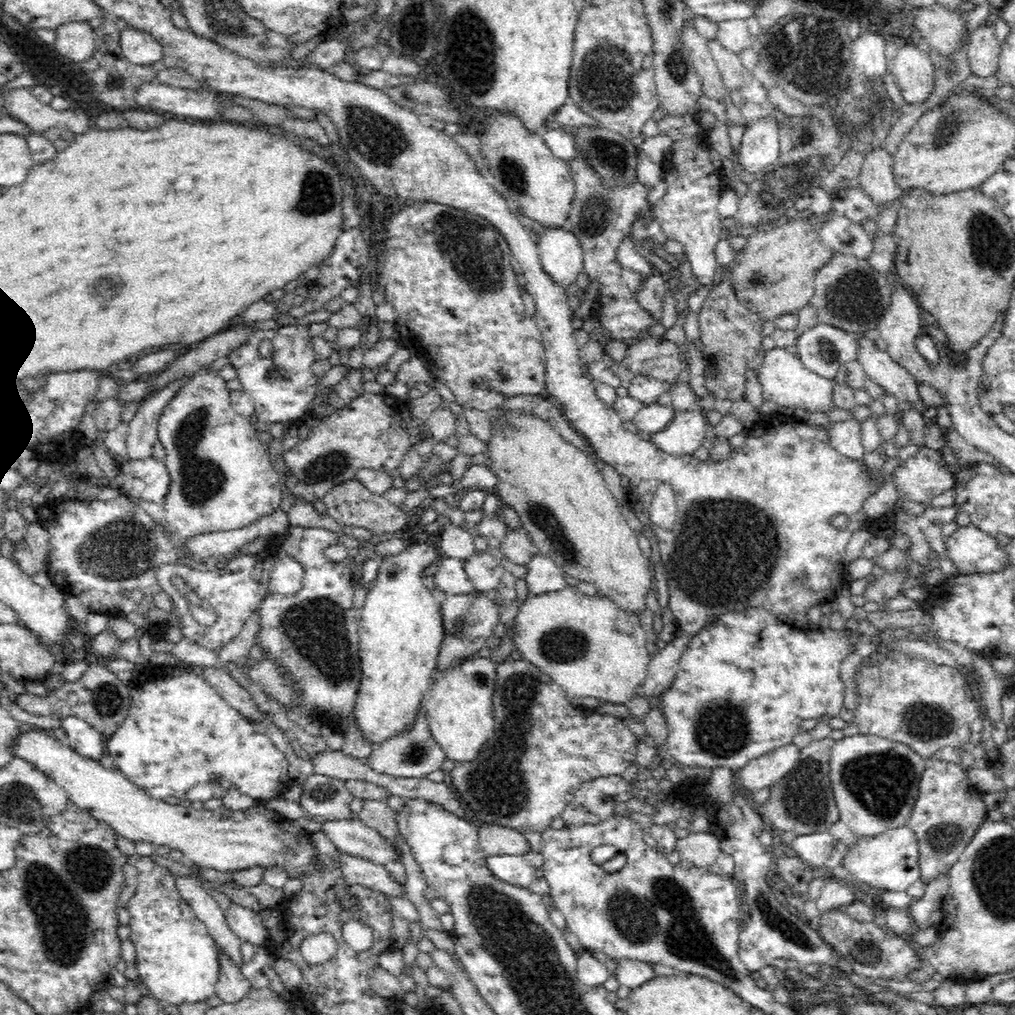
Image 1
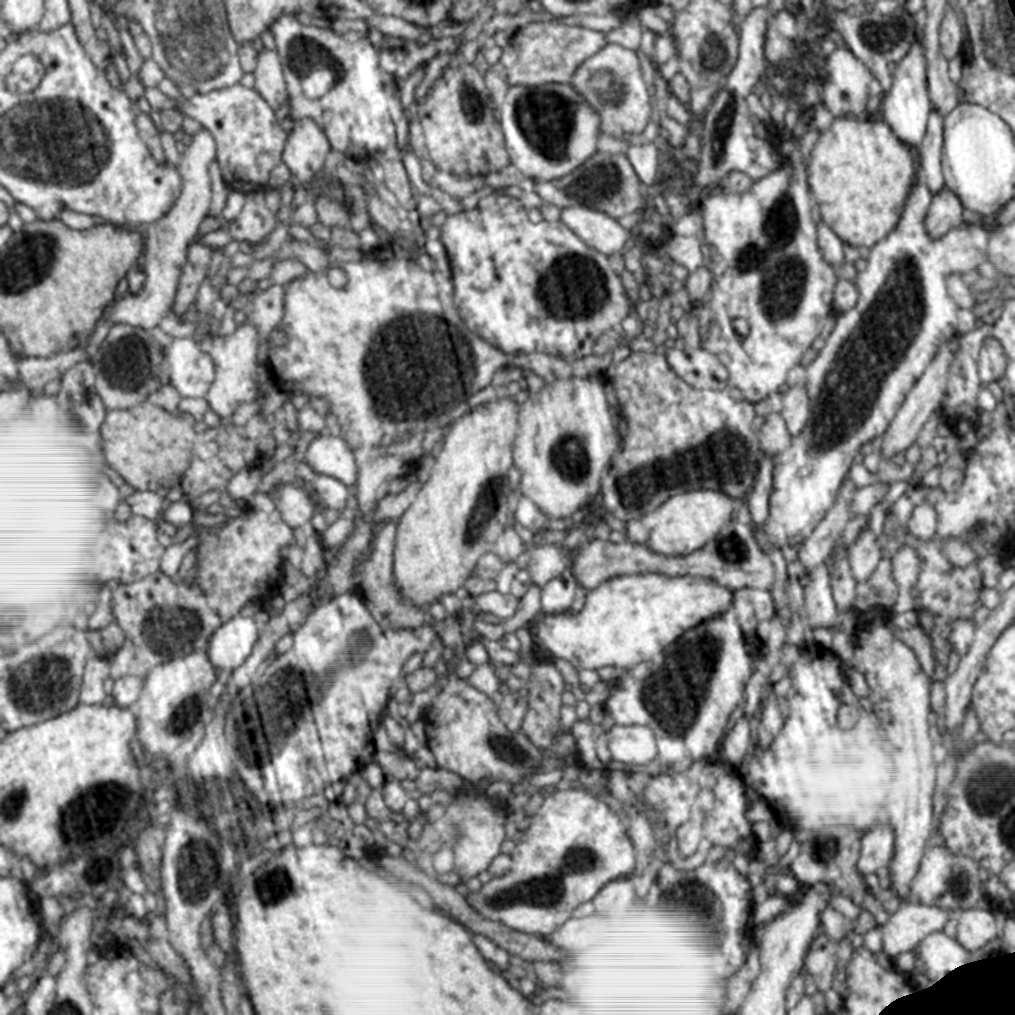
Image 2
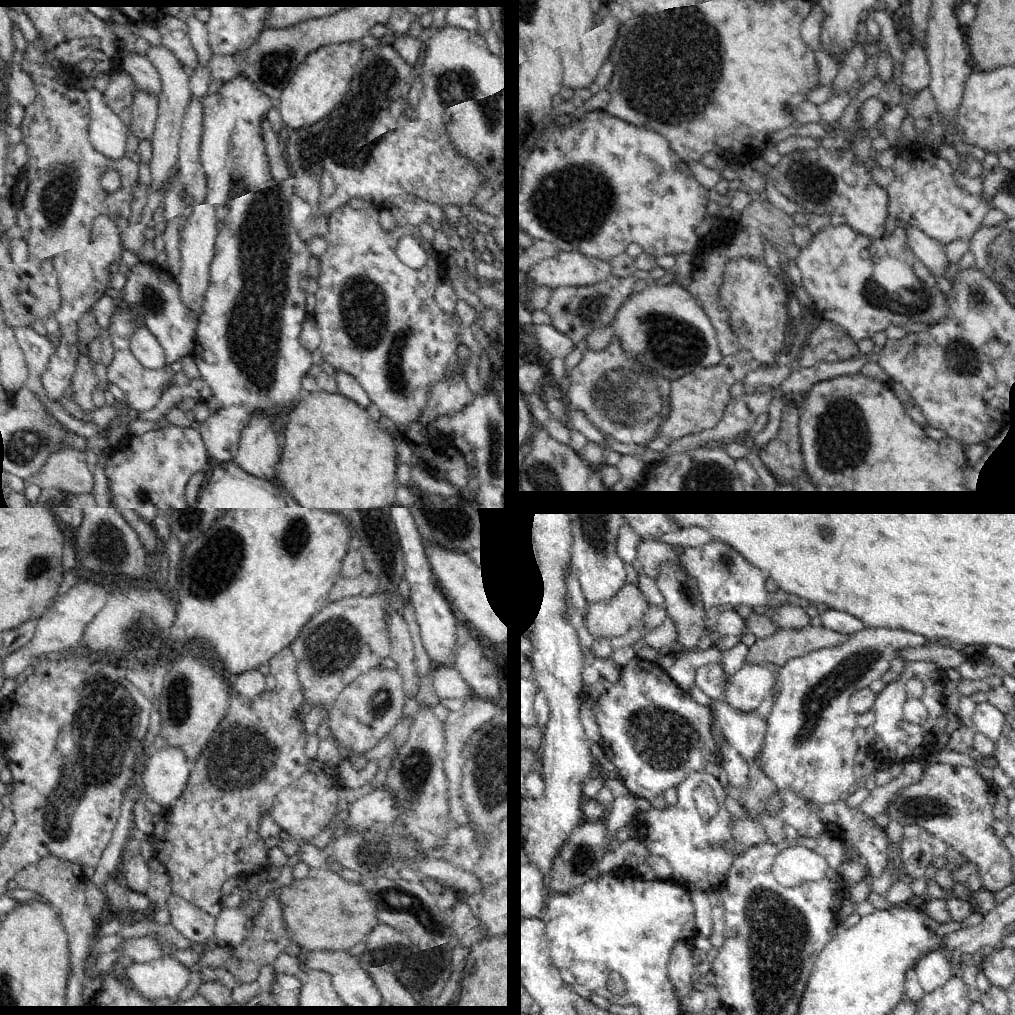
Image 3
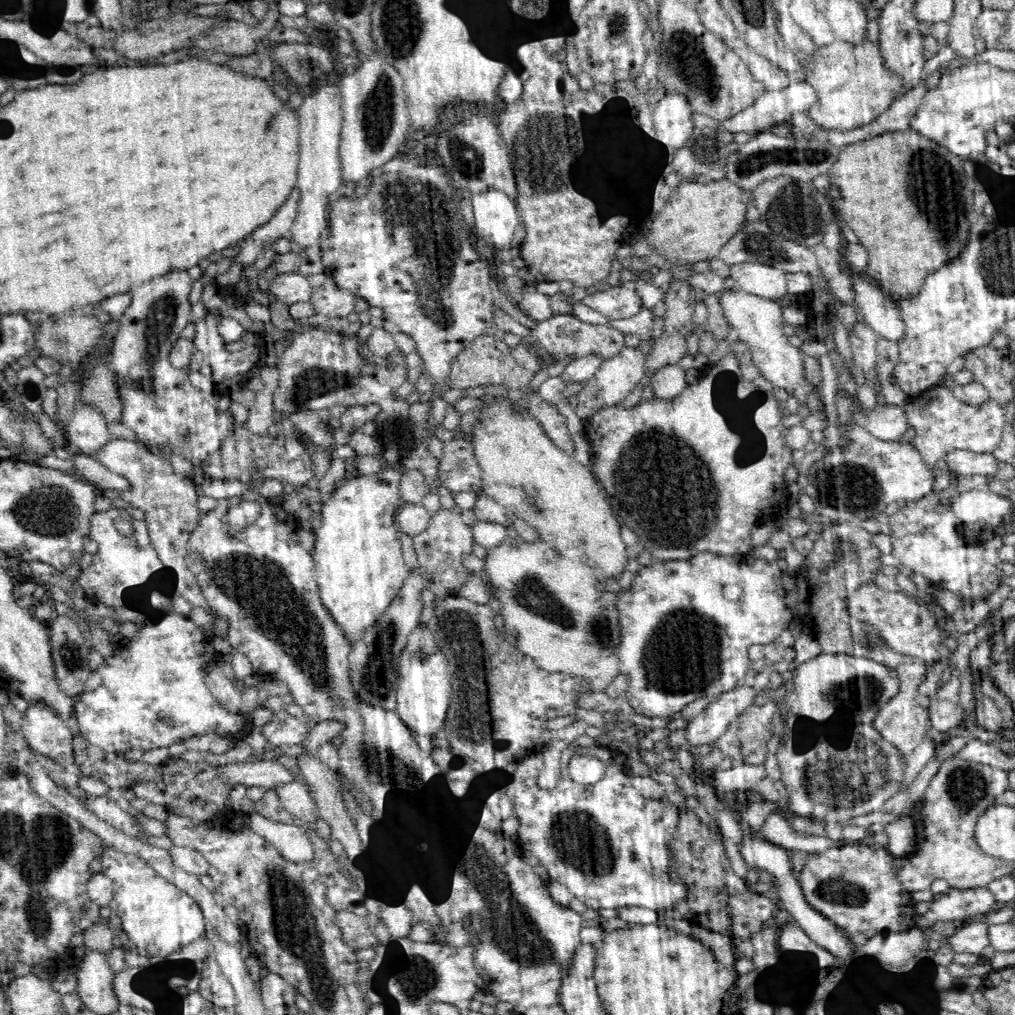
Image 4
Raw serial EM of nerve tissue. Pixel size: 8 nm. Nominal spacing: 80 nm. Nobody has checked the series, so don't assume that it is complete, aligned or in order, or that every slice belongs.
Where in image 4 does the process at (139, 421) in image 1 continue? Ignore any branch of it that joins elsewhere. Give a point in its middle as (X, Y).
(88, 428)

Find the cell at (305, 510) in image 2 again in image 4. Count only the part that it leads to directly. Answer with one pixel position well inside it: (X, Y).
(623, 302)

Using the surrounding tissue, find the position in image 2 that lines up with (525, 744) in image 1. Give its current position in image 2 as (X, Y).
(677, 456)

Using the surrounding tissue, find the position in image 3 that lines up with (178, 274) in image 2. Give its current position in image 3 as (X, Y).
(931, 44)

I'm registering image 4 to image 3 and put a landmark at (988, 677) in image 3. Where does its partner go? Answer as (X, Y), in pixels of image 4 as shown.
(265, 255)

